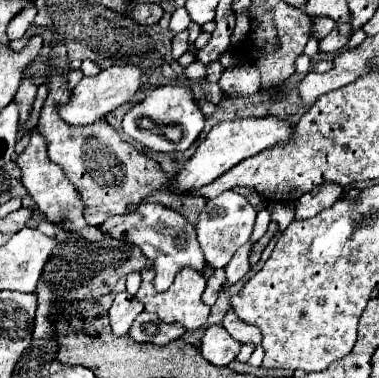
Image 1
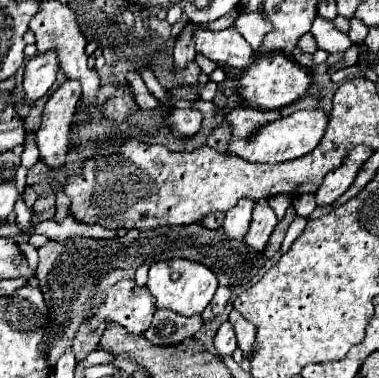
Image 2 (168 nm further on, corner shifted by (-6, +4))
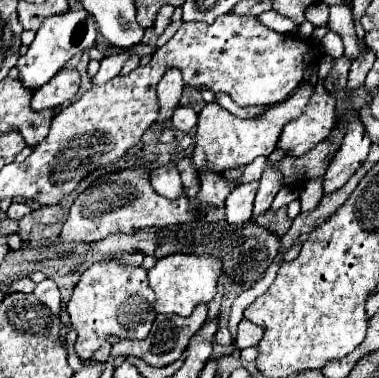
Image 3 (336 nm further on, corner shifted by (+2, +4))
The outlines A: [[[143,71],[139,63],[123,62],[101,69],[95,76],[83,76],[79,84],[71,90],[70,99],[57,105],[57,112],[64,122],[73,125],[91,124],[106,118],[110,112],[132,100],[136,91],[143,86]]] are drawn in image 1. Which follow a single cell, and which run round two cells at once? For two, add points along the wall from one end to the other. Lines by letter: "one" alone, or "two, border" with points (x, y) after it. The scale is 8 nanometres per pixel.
A: one

